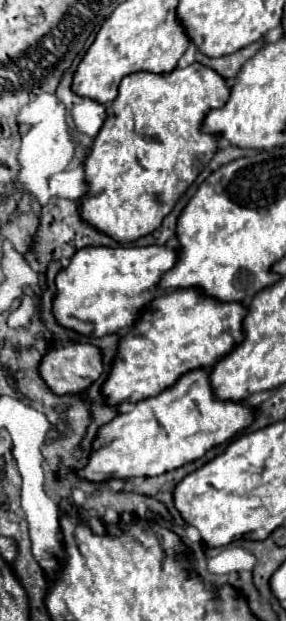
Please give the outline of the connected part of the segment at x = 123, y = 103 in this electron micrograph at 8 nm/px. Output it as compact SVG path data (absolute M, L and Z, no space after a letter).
M200 63L162 75L124 77L118 97L106 105L106 121L84 159L88 191L78 199L82 221L118 243L132 243L160 227L180 195L214 157L218 137L206 135L200 125L208 111L228 101L228 95L226 81Z

